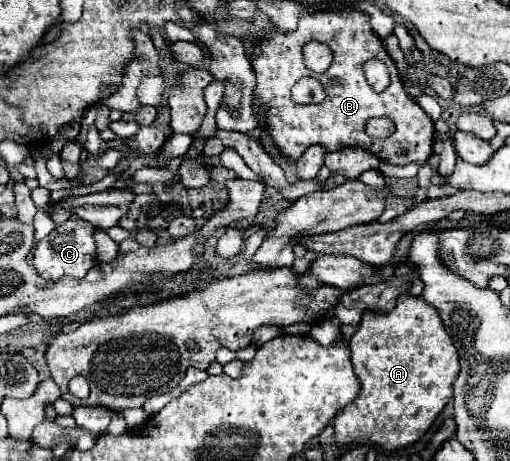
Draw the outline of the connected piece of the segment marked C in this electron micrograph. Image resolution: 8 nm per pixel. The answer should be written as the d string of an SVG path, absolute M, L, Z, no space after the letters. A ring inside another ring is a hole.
M70 217L66 223L58 225L48 237L44 237L34 255L34 267L38 275L46 281L56 281L64 275L70 277L84 277L90 267L96 265L96 243L94 243L94 227L86 223L84 219Z

